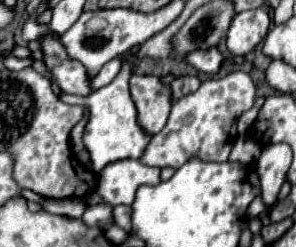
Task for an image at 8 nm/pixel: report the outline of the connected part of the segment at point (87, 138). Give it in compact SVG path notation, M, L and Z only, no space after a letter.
M124 60L122 70L118 76L98 92L90 96L82 97L66 94L61 91L60 99L68 104L82 105L90 110L90 118L84 126L84 146L90 152L90 160L94 162L94 170L100 172L106 164L124 160L124 158L140 158L146 144L150 142L150 136L138 126L136 122L136 106L132 102L130 90L128 90L128 78L130 78L130 64Z

